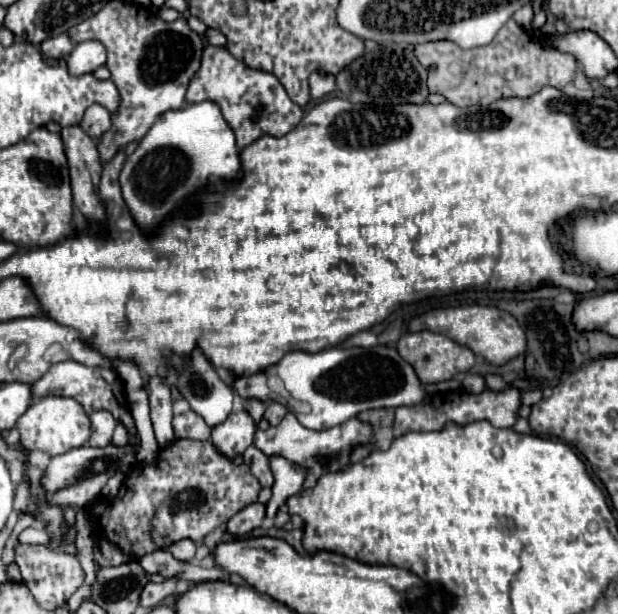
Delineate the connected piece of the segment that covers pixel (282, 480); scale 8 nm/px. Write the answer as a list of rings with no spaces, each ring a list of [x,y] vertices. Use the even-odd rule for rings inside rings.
[[[273,456],[269,458],[269,462],[271,462],[271,472],[275,476],[275,484],[273,484],[273,496],[267,502],[267,516],[273,518],[277,508],[285,504],[289,496],[301,492],[307,470],[303,466],[291,464],[281,456]]]

